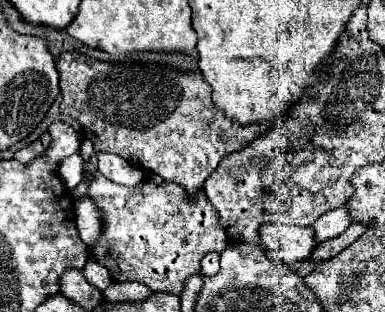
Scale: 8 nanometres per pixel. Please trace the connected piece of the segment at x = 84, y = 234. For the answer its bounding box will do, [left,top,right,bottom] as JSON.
[74,197,102,246]

